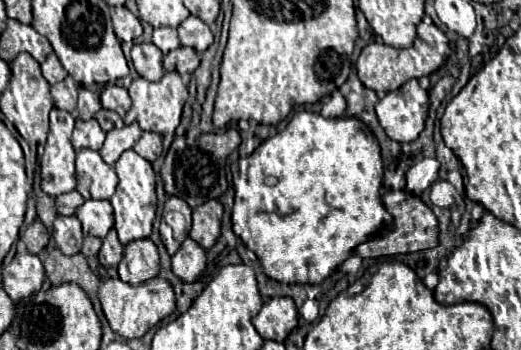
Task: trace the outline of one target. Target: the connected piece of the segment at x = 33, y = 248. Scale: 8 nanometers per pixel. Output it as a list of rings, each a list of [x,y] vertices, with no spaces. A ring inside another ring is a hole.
[[[37,218],[37,220],[25,230],[25,234],[21,236],[21,240],[27,244],[27,250],[29,250],[31,254],[41,254],[41,252],[45,250],[47,242],[49,242],[49,232],[47,232],[47,228],[43,226],[43,222]]]

